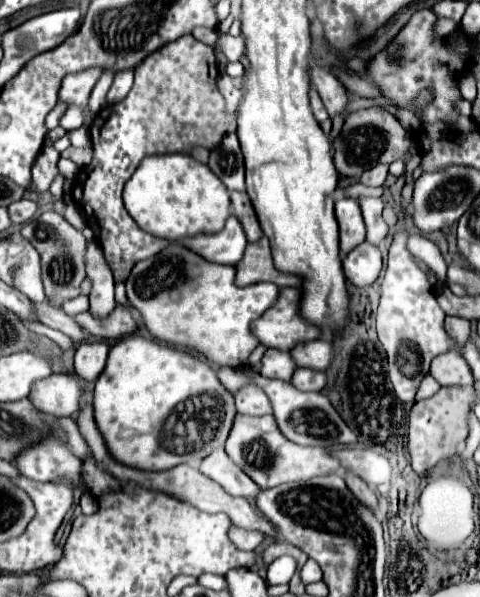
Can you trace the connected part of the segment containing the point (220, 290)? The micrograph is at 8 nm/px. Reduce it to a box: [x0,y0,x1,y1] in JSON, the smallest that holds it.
[125,241,279,367]

